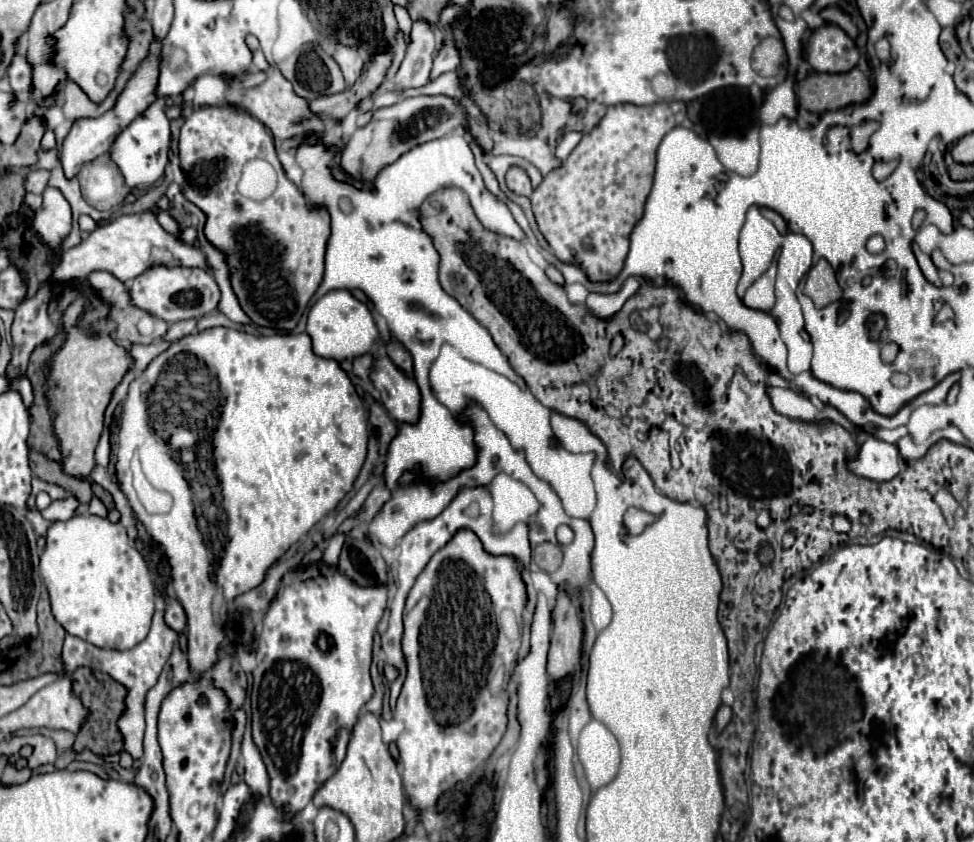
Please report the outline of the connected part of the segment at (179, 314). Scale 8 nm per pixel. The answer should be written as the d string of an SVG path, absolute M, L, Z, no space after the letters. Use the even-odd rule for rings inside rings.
M153 265L133 279L129 289L131 305L143 309L167 323L183 321L183 319L199 319L211 313L219 303L219 287L211 273L199 267L165 267Z

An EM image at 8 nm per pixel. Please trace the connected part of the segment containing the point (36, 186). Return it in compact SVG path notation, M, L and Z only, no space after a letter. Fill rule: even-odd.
M33 171L25 177L25 187L29 193L37 193L41 195L43 189L47 187L47 179L49 179L49 173L47 171Z

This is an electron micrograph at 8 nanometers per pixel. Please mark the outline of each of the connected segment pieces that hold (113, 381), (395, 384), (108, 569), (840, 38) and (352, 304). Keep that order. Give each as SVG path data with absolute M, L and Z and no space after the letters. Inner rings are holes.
M77 299L69 305L69 309L61 317L65 341L57 353L51 355L51 413L55 413L55 437L59 437L59 449L61 449L61 465L63 473L71 477L89 477L93 465L95 465L95 447L103 429L103 411L111 399L113 389L125 375L125 371L131 365L131 359L127 357L127 351L119 347L111 337L87 337L77 329L77 319L83 311L85 299ZM91 407L93 407L93 441L91 441Z
M377 357L371 371L373 387L383 395L383 407L399 423L415 423L419 417L419 387L389 357Z
M75 515L69 521L55 521L47 535L47 545L41 553L41 579L49 591L53 617L69 633L95 647L103 649L131 649L147 637L151 617L155 611L155 587L151 583L147 565L135 549L121 523L111 523L99 515Z
M837 25L815 29L807 41L807 63L819 73L845 73L859 61L855 41Z
M329 291L311 307L307 317L307 333L313 339L315 355L343 361L371 353L373 341L377 337L377 327L367 305L357 301L349 291Z

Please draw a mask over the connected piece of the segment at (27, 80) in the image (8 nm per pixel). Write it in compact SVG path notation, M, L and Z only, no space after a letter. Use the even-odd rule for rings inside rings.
M17 51L9 69L7 69L7 77L11 83L11 91L13 93L31 93L31 85L33 85L33 65L27 61L25 51Z

